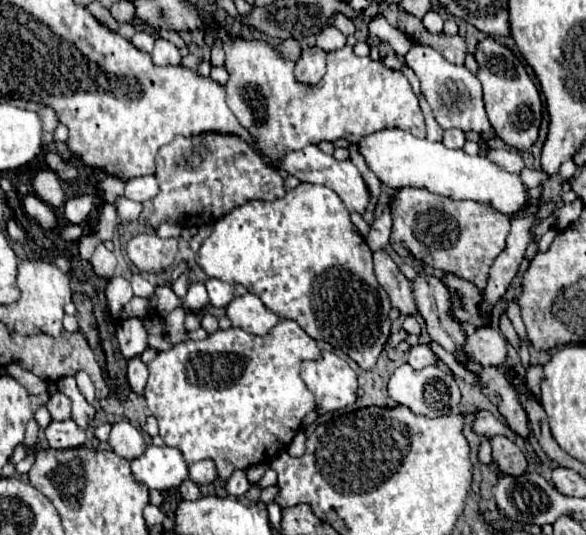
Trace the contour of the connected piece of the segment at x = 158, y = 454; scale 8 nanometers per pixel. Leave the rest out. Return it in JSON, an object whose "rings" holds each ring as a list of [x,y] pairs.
{"rings":[[[148,445],[140,457],[132,459],[130,469],[136,481],[158,491],[178,487],[188,475],[188,467],[178,449],[154,445]]]}

